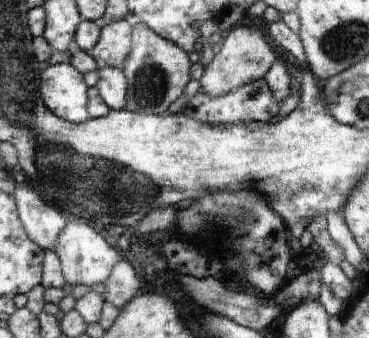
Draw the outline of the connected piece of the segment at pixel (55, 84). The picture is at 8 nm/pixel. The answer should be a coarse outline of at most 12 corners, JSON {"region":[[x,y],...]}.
{"region":[[71,64],[42,75],[49,109],[70,122],[90,114],[90,87]]}

